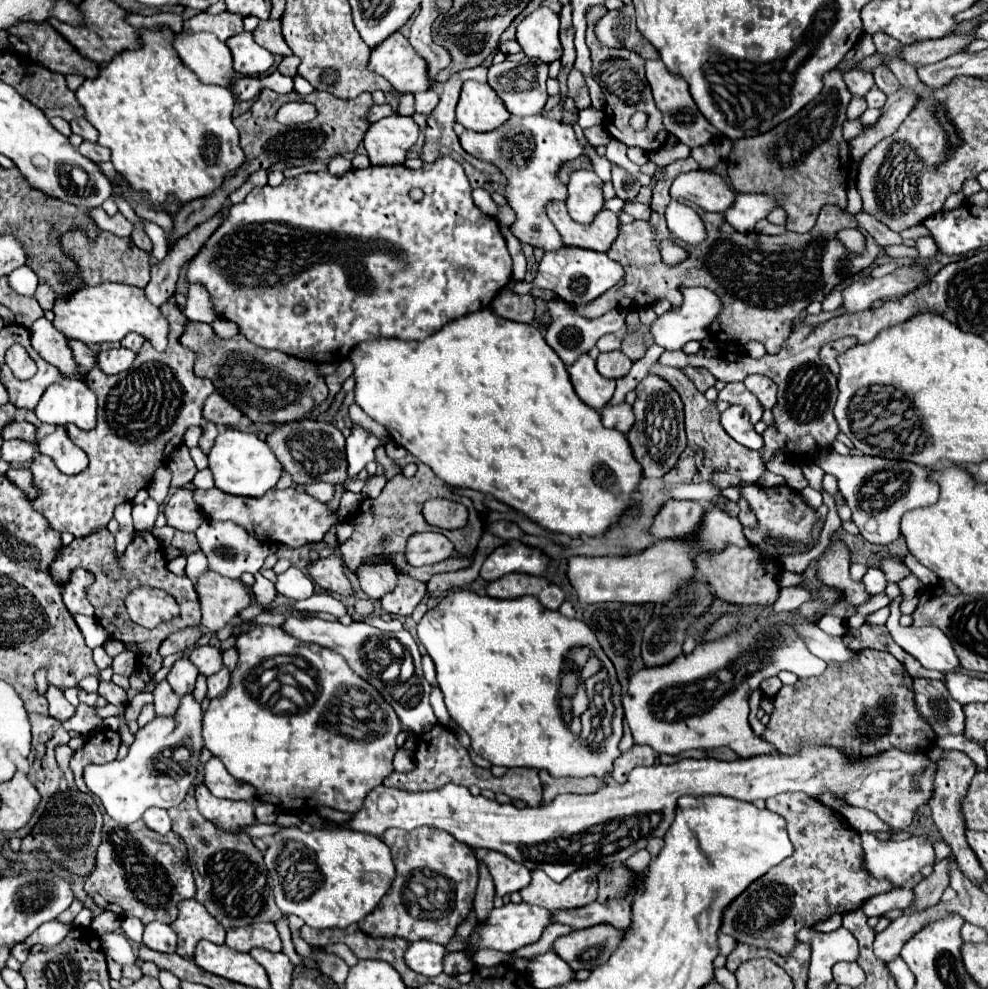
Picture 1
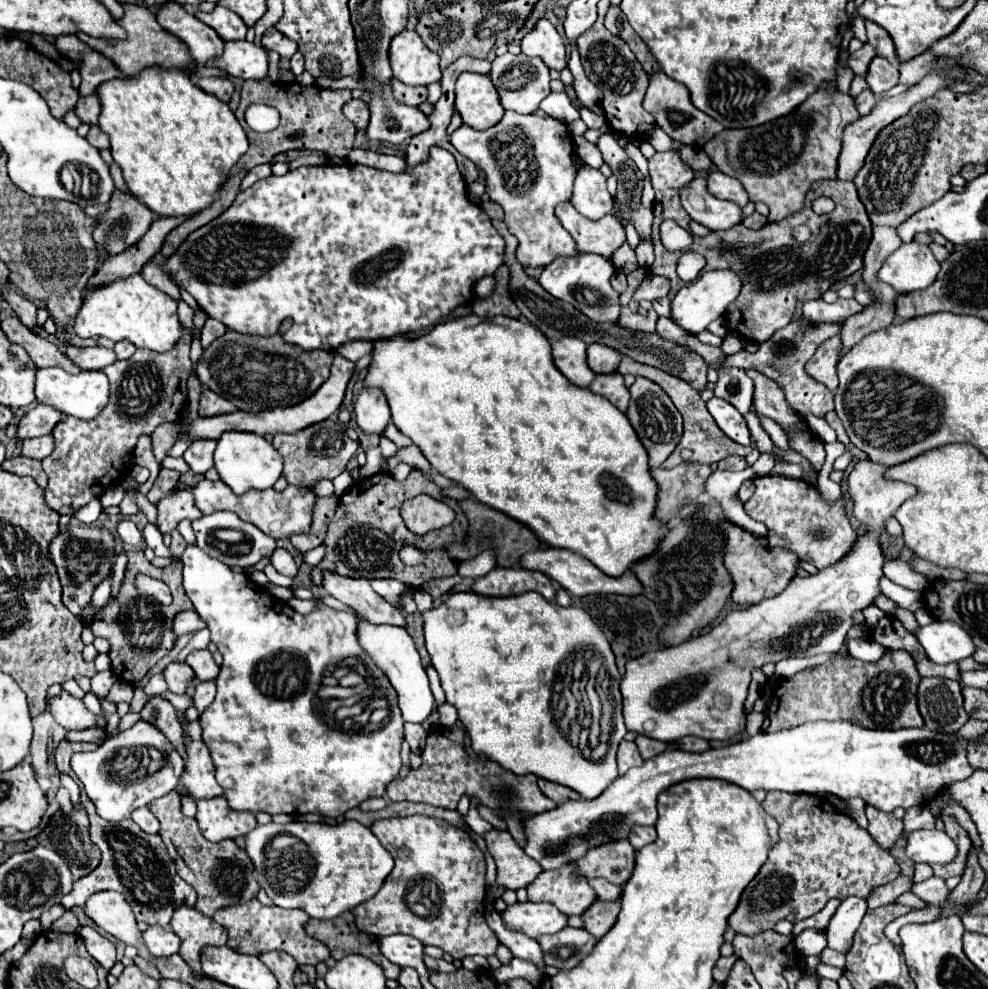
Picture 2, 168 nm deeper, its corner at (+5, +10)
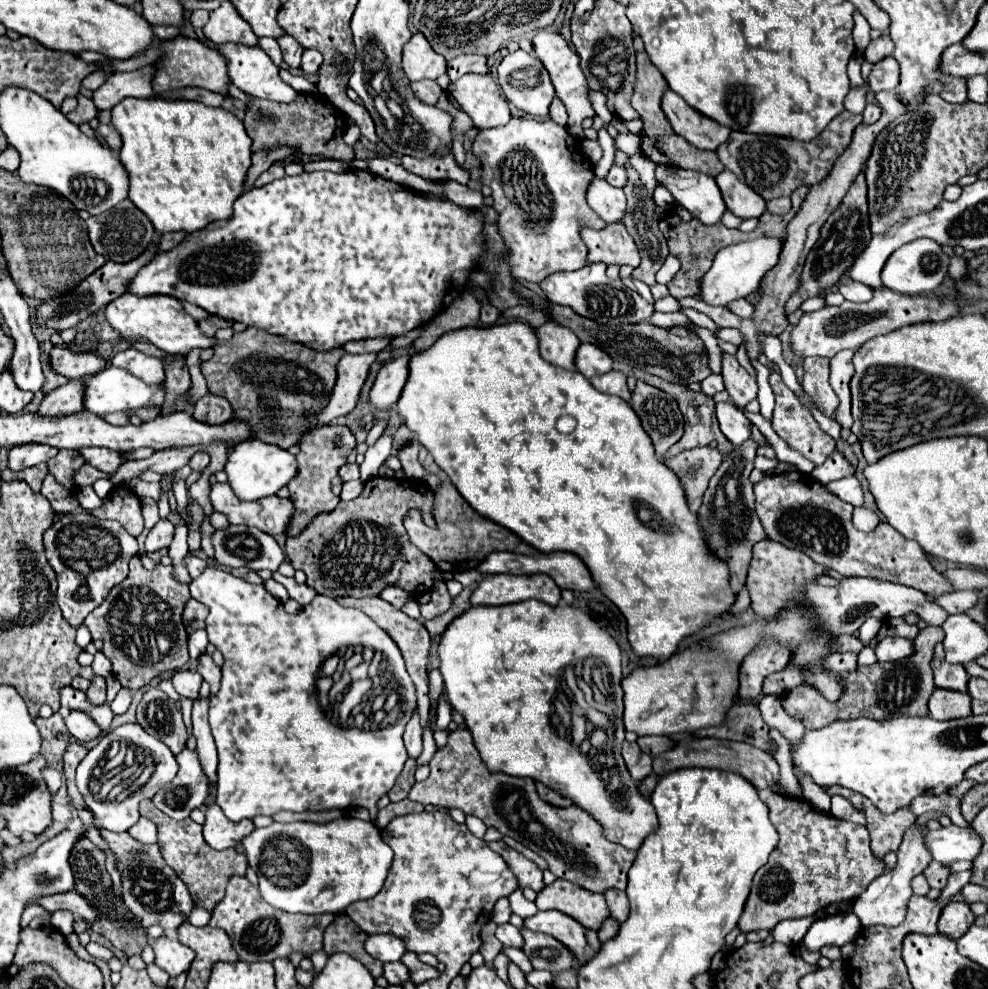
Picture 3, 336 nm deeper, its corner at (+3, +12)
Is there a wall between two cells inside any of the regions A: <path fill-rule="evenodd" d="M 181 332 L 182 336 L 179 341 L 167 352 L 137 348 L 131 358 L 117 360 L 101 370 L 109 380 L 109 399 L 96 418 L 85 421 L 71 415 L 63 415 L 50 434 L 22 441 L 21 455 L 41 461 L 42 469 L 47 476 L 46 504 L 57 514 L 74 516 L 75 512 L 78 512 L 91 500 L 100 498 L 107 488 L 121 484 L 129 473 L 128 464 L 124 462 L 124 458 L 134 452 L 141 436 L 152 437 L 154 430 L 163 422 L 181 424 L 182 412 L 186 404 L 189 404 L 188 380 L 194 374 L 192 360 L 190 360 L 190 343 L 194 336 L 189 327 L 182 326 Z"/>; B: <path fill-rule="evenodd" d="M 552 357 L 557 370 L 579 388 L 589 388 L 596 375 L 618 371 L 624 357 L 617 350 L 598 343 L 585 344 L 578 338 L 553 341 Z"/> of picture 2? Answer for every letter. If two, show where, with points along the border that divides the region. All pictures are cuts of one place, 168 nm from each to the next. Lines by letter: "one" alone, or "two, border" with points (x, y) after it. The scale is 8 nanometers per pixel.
A: two, border (51, 432), (54, 438), (54, 448), (41, 461)
B: two, border (587, 345), (587, 365), (597, 374)

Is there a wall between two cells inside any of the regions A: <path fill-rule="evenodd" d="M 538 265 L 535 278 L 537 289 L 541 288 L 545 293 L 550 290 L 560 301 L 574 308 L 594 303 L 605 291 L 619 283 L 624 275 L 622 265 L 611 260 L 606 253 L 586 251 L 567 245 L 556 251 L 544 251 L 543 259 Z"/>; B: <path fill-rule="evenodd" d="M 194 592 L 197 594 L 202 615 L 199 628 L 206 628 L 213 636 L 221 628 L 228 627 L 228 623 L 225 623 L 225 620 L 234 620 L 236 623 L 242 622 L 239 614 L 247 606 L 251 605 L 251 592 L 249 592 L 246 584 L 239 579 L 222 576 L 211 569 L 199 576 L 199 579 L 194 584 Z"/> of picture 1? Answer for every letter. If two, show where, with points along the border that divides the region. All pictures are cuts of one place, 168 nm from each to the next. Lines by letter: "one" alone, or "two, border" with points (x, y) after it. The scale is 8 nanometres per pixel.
A: one
B: one

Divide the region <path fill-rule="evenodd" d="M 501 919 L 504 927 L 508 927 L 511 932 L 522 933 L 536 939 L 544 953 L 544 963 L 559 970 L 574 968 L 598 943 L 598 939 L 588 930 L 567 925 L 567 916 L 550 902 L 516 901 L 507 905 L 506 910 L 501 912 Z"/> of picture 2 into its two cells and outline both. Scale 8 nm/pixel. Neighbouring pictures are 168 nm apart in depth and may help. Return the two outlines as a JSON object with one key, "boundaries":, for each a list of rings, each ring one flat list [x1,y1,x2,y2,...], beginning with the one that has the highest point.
{"boundaries":[[[516,901,501,912,501,919,511,932,533,938,554,934,567,925,567,916,550,902]],[[569,925,554,934,542,935,534,939,540,943,544,953,544,963,559,970,574,968,598,943,598,939,588,930]]]}

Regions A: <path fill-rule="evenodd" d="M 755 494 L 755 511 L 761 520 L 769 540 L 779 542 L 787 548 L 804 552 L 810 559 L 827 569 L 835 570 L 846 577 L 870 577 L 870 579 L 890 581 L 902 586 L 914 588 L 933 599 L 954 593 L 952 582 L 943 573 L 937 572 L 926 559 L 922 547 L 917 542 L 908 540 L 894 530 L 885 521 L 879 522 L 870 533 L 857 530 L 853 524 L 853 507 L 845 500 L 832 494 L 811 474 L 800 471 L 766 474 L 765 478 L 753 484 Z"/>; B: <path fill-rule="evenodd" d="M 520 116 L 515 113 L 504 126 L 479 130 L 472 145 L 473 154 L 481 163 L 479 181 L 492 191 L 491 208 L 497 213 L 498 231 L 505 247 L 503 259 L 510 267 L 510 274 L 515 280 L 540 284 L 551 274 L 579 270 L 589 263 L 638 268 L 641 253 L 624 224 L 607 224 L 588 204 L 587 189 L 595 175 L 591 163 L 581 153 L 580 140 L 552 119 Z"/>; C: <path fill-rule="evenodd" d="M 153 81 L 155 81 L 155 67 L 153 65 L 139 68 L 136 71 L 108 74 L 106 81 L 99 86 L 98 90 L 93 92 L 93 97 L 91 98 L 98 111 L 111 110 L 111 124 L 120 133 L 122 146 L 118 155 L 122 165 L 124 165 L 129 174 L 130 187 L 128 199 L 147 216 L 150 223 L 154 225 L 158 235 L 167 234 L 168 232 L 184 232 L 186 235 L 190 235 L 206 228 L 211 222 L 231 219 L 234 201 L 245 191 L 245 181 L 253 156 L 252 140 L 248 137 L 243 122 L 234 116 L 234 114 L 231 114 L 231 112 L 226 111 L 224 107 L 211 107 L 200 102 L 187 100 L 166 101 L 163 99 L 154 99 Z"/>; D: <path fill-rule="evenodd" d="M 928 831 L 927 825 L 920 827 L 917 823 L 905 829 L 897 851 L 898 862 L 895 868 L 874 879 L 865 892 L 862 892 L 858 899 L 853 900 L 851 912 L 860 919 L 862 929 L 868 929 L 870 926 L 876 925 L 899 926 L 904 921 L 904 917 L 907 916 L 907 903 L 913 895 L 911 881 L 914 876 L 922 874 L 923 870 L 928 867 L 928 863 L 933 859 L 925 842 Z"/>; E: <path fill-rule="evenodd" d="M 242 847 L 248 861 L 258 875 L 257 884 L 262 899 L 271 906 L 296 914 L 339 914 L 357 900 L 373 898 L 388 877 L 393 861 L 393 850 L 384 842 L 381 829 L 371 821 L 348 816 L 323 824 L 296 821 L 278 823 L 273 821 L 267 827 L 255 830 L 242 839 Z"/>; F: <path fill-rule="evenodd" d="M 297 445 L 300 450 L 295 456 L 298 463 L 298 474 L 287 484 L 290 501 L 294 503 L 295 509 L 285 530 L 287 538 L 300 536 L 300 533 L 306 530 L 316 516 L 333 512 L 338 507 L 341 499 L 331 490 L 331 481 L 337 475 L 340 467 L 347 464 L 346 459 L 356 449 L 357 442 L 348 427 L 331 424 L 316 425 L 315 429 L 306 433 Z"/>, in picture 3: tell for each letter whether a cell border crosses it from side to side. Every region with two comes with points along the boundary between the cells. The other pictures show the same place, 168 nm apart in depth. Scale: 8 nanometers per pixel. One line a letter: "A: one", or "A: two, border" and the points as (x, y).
A: one
B: two, border (607, 224), (601, 229), (586, 226), (580, 232), (587, 247), (587, 260), (589, 262)
C: two, border (152, 97), (124, 97), (110, 109)
D: one
E: one
F: one

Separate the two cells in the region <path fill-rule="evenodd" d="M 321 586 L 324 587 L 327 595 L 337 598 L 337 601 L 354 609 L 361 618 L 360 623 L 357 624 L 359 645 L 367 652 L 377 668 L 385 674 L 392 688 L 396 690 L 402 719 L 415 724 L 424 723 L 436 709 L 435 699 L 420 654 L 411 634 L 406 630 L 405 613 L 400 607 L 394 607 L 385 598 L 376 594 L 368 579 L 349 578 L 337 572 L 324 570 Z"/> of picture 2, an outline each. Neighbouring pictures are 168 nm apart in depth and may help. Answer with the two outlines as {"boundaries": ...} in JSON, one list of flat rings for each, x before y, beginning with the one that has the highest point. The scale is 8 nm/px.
{"boundaries":[[[324,570,321,586,327,595,354,609,361,619,376,625,407,626,405,613,400,607,394,607,385,598,376,594,368,579,349,578,337,572]],[[361,619,357,624,357,639,362,650,367,652,369,658,385,674,389,684,396,690,402,719,405,722,422,724,436,709,435,699,420,654,411,634,406,629,403,626,389,624,376,625,366,619]]]}

